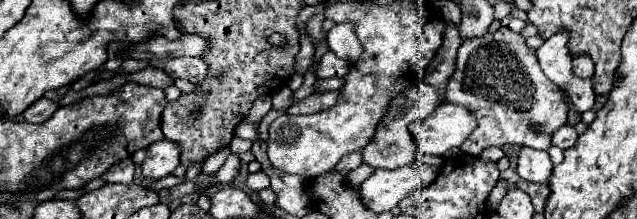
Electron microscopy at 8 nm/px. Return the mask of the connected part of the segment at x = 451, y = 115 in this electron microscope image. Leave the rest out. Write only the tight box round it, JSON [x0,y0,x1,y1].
[409,103,475,155]

